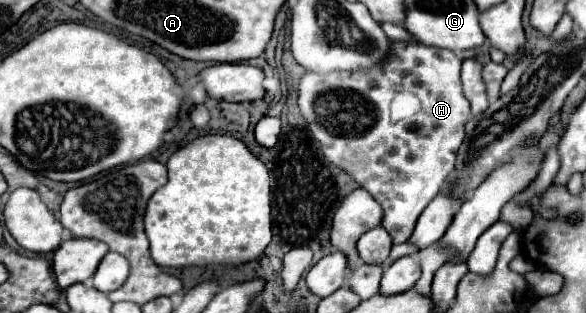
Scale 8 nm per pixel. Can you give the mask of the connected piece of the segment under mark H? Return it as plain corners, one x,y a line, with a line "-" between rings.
421,42
419,44
391,44
391,48
393,48
393,52
389,54
389,58
383,64
373,66
371,70
363,70
363,72
355,72
355,74
349,74
349,72
331,72
331,74
307,72
299,84
299,110
305,116
313,138
321,142
323,154
333,164
337,164
341,170
351,174
357,180
357,184
361,188
365,188
381,204
381,208
383,208
381,226
391,234
393,244
403,244
409,240
409,234
413,234
413,226
417,224
417,218
423,212
423,208
437,196
437,192
443,188
449,174
453,172
457,150
465,138
465,122
469,120
469,102
461,92
461,64
463,64
463,60
459,54
455,54
451,50
439,50
433,46
425,46

